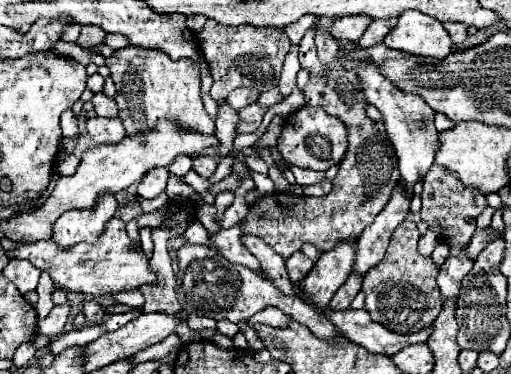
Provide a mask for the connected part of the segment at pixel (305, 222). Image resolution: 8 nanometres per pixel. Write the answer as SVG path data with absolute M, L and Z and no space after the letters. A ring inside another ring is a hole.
M315 28L307 30L305 36L299 42L299 62L301 62L303 68L309 70L310 74L310 82L302 89L302 92L305 94L305 100L307 100L309 106L321 106L327 114L333 114L333 116L341 118L347 124L347 128L349 128L349 148L347 148L347 154L345 154L343 162L339 164L339 172L333 178L333 190L329 194L315 198L315 196L297 196L297 194L291 194L291 192L279 192L279 194L273 192L273 194L261 196L255 204L251 204L249 214L239 222L243 234L259 236L273 250L277 250L283 258L289 258L305 242L315 244L319 248L319 252L329 252L341 242L357 240L357 236L363 232L363 228L367 228L375 220L375 216L385 208L385 204L389 202L391 192L393 192L393 188L397 186L397 180L399 180L397 156L393 152L393 146L389 144L387 138L379 138L379 130L373 128L373 120L367 118L367 114L365 114L367 100L365 100L365 94L361 92L361 84L359 84L357 76L353 76L353 72L347 72L345 68L341 68L339 62L332 63L332 67L319 64L313 38L315 38ZM323 77L329 78L330 83L324 83Z

